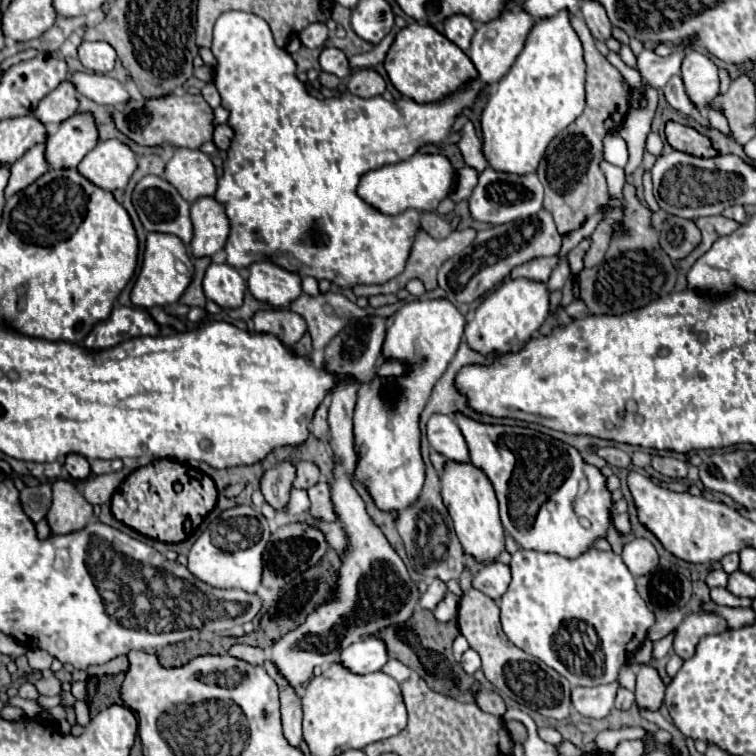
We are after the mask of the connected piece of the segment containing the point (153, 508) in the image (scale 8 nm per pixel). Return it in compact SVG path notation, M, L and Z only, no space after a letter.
M153 460L133 470L117 488L111 500L111 510L119 522L135 532L159 542L183 542L203 522L217 504L215 482L197 468L179 466L179 462Z

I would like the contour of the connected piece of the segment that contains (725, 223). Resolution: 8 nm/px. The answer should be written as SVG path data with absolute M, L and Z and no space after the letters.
M725 216L697 218L695 224L697 224L697 228L699 228L701 234L703 234L703 242L701 242L701 246L699 246L699 250L695 250L697 254L707 252L707 250L713 246L713 242L715 242L717 238L727 236L727 234L731 234L731 232L735 232L735 230L739 228L739 224L735 224L733 220L729 220L729 218L725 218Z

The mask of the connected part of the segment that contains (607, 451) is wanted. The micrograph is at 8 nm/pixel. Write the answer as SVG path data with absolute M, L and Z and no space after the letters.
M607 446L607 448L595 448L595 454L599 454L601 458L607 460L607 464L617 466L617 468L629 468L631 466L631 456L615 446Z

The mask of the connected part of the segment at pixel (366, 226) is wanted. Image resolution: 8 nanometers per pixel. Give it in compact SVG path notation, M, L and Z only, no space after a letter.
M509 10L509 12L503 12L501 16L497 16L495 20L491 22L485 22L485 24L479 24L477 26L477 32L473 34L473 40L471 40L471 50L469 50L469 58L471 62L475 64L477 72L479 72L479 78L475 82L471 82L469 86L465 86L459 94L451 94L451 98L445 98L443 102L435 102L435 104L417 104L413 102L411 98L401 98L401 100L395 100L395 102L389 102L385 100L383 96L375 96L375 98L359 98L351 92L345 92L341 98L327 98L327 100L317 100L315 96L311 96L307 90L305 90L305 84L297 80L295 76L295 62L287 50L283 48L277 48L275 42L273 42L273 36L271 36L271 30L269 30L269 24L259 18L257 14L249 14L249 12L225 12L217 18L215 22L215 28L213 28L213 46L211 46L211 52L215 54L217 58L217 66L215 66L215 86L221 94L221 100L223 100L223 106L231 112L229 116L229 126L235 130L235 138L231 142L231 148L227 152L227 160L223 164L223 176L219 180L219 186L217 186L217 192L215 192L215 198L219 202L225 204L227 208L227 216L229 216L229 222L231 222L231 234L227 238L227 244L225 244L225 252L227 252L227 264L231 264L233 268L247 268L251 266L253 262L259 262L259 260L271 260L279 266L283 266L285 270L291 270L291 272L297 272L297 274L311 274L313 278L321 280L331 280L335 282L337 286L341 288L351 288L355 284L383 284L387 280L391 280L393 276L397 276L399 272L403 272L405 268L405 260L407 260L407 254L411 250L411 242L413 242L413 234L415 230L419 228L419 212L409 208L397 216L389 216L389 214L383 214L381 210L373 208L371 204L367 204L359 194L357 194L357 186L361 182L361 176L367 174L369 170L375 170L375 168L381 168L385 164L399 164L411 156L415 156L419 152L421 146L427 146L427 144L439 144L447 134L449 134L449 128L451 124L455 122L457 114L465 108L465 106L473 106L479 90L487 84L493 84L493 82L499 82L507 72L509 68L513 66L515 58L519 56L519 52L523 50L523 44L531 32L531 28L535 26L535 20L533 16L527 12L527 10Z

